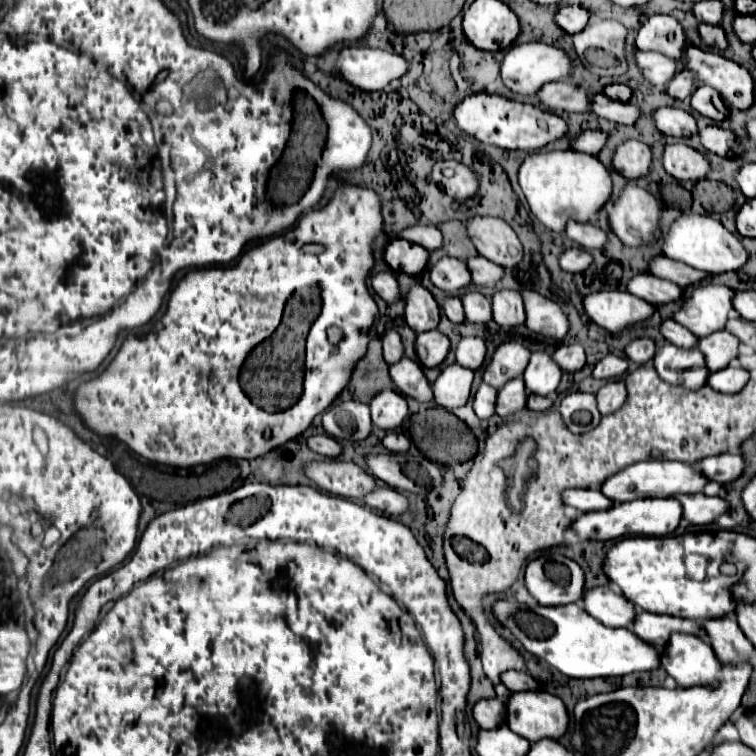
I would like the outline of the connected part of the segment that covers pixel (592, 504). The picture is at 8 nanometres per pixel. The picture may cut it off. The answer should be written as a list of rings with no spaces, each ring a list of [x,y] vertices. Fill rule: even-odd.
[[[579,488],[579,490],[563,490],[561,494],[563,502],[567,506],[573,506],[581,512],[589,512],[589,510],[607,510],[611,508],[611,500],[607,500],[607,496],[603,496],[599,490],[589,490],[589,488]]]

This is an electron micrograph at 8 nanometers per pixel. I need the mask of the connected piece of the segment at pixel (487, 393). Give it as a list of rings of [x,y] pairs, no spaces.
[[[481,382],[477,392],[475,392],[475,398],[473,398],[473,410],[475,414],[485,420],[489,416],[495,414],[495,400],[497,400],[497,390],[491,388],[489,384]]]

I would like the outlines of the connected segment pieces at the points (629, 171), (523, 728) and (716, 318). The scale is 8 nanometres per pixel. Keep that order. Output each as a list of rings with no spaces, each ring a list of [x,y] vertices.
[[[625,140],[613,152],[613,168],[627,180],[637,180],[639,176],[649,174],[651,150],[639,140]]]
[[[527,690],[513,692],[507,700],[507,726],[527,738],[529,742],[541,738],[559,738],[567,730],[569,716],[561,698],[543,692],[543,690]]]
[[[695,284],[683,296],[679,310],[673,318],[695,336],[707,336],[725,326],[733,290],[721,284]]]

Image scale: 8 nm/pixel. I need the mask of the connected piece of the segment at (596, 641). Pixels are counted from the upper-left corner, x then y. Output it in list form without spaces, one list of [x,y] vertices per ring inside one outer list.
[[[573,602],[565,606],[535,606],[535,614],[549,620],[547,640],[529,638],[517,626],[509,626],[511,634],[521,642],[521,646],[539,660],[557,668],[569,678],[597,678],[597,676],[625,676],[631,672],[645,672],[659,666],[659,652],[631,634],[627,628],[607,628],[599,620],[583,612],[583,606]]]

